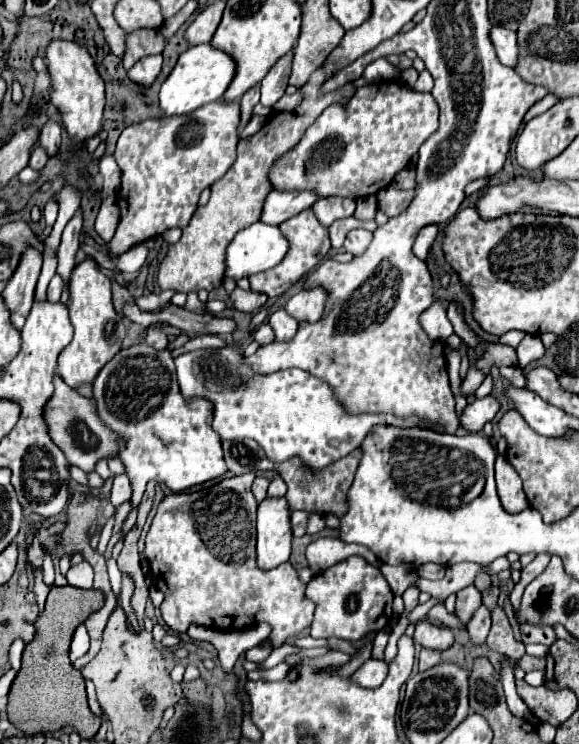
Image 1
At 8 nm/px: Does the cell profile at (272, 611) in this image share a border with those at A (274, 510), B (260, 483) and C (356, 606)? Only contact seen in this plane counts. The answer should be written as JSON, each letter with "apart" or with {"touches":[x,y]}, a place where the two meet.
{"A":{"touches":[255,546]},"B":{"touches":[254,497]},"C":{"touches":[314,605]}}

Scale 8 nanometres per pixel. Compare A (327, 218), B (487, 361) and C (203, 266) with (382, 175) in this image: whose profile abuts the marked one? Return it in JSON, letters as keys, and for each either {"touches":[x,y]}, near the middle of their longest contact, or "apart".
{"A":{"touches":[336,196]},"B":"apart","C":{"touches":[302,136]}}

